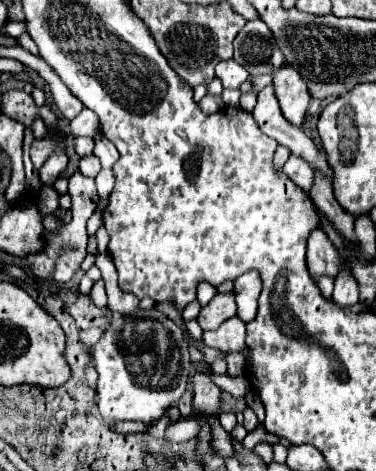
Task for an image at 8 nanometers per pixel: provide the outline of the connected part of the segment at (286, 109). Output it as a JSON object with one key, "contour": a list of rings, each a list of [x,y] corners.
{"contour":[[[284,64],[274,74],[274,88],[284,118],[294,126],[302,126],[312,100],[306,80],[292,66]]]}

